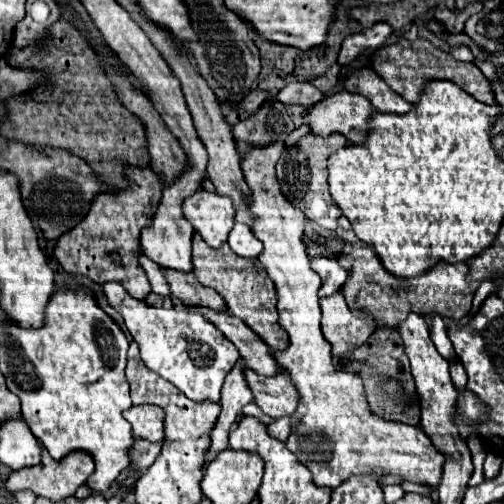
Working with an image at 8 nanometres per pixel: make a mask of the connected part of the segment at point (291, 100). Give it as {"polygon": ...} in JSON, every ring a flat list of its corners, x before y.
{"polygon":[[303,80,303,82,291,82,287,88,281,88,277,98,283,104,311,106,311,104,315,104,315,102,319,102,323,98,323,92,317,90,309,80]]}

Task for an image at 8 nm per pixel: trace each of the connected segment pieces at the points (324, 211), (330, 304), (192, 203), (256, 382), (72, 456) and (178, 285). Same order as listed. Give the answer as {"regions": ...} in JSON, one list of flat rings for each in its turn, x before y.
{"regions":[[[307,134,297,144,283,150,277,162,277,178,285,198,295,208,299,208,309,220,327,230,339,228,339,218,341,218,341,210,337,208,337,204,333,204,327,190,327,158,331,152,335,152,345,144,347,140,341,134,331,134,327,138,317,138,313,134]],[[337,290,333,296,321,298,321,310,321,330,333,348,333,356,339,356,361,346,377,328,371,316,355,314,347,306,341,290]],[[197,190,193,196,183,200,183,212,195,232,199,232,211,248,219,248,233,228,233,202,217,192]],[[243,368,243,374,253,392,253,402,267,416,281,418,295,412,299,396,285,372,277,372,273,376,259,376,257,372]],[[41,450,41,464,33,466,33,468,23,468,17,470,9,476,7,480,7,490,11,494,15,494,17,490,33,490,39,496,45,496,49,500,63,500,65,496,75,494,75,490,95,472,95,462,87,452,69,452,69,456,65,456,65,460,53,460,49,456,49,452]],[[161,268,163,276,167,278,167,284,171,288,171,294,179,298,183,304,195,304,195,306,209,306,209,308,225,308,223,298,213,290,203,286,193,272,169,272,169,268]]]}

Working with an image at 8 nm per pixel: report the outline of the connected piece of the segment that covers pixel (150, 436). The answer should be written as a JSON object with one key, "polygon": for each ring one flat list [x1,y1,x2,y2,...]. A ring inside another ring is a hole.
{"polygon":[[137,404,125,410,125,420,131,424,137,438,149,442,163,440,163,410,155,404]]}

